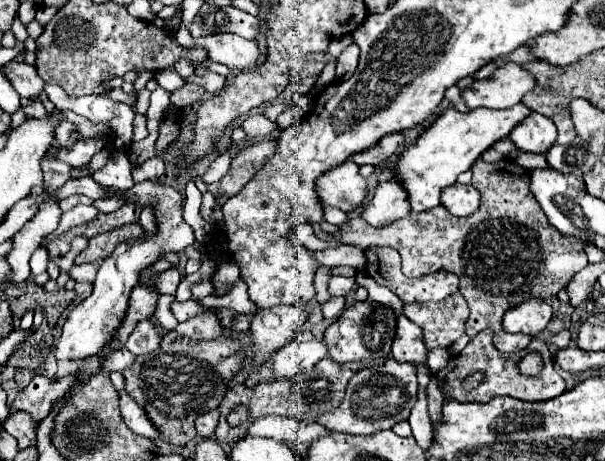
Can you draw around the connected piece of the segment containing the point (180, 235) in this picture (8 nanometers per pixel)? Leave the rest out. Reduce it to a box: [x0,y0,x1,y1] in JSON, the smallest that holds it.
[56,176,196,360]

